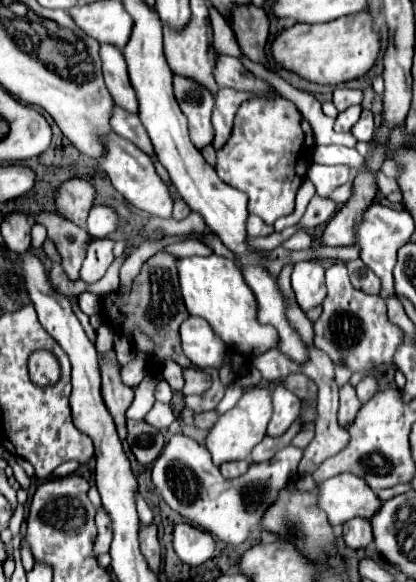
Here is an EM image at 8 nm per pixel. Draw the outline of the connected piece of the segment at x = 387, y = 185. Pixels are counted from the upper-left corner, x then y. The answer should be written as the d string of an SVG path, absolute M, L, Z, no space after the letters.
M381 171L375 173L375 177L378 187L386 197L394 191L400 191L396 180L387 178Z

